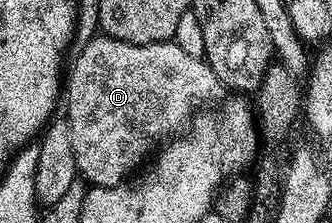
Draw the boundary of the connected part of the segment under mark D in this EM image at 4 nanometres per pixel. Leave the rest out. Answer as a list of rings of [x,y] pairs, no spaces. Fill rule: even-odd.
[[[96,35],[89,41],[82,49],[75,54],[76,59],[72,65],[70,75],[68,77],[68,87],[64,89],[65,101],[66,95],[68,97],[66,101],[66,118],[69,123],[69,134],[72,138],[72,151],[76,158],[76,165],[79,171],[79,176],[91,186],[114,186],[124,182],[129,176],[128,173],[132,169],[136,168],[148,155],[148,153],[156,148],[159,148],[162,144],[165,144],[168,140],[176,137],[180,132],[183,132],[185,126],[189,126],[189,123],[193,120],[194,109],[198,108],[202,103],[208,101],[214,101],[224,94],[224,86],[219,80],[218,76],[212,71],[209,64],[207,64],[205,58],[196,58],[187,54],[181,47],[175,43],[175,41],[157,41],[150,44],[132,44],[124,43],[123,40],[112,39],[105,35]]]

